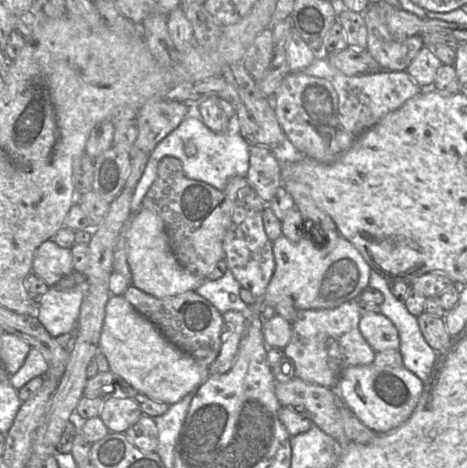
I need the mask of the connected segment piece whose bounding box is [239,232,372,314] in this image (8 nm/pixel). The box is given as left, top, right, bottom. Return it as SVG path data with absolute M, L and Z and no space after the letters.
M328 232L327 239L326 246L318 247L309 233L298 242L291 242L283 235L279 236L272 242L275 268L262 299L260 301L256 300L247 289L241 287L239 294L242 301L249 307L258 307L261 314L263 306L274 308L284 297L292 298L297 311L333 309L349 300L358 300L362 291L369 286L370 272L372 270L370 265L365 261L361 253L339 232Z

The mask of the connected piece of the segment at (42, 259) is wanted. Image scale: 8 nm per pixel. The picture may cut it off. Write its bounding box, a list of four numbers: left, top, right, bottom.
[32,239,74,287]

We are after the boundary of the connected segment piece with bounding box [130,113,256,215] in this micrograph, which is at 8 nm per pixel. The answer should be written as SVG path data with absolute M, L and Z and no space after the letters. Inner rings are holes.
M190 113L187 115L183 121L180 123L180 125L174 129L170 134L168 134L163 140L161 140L157 146L154 148L154 150L150 153L148 162L146 164L145 170L139 179L135 189L133 190L133 196L131 199L131 214L135 215L135 213L141 208L141 202L146 195L147 191L149 190L150 186L154 182L154 180L157 177L157 169L159 162L162 158L166 156L172 156L177 159L179 159L182 163L182 169L184 175L193 180L199 180L203 181L214 188L223 191L227 181L234 177L234 176L242 176L246 177L249 169L249 147L250 145L256 145L256 144L250 144L248 143L240 134L239 128L235 129L228 129L226 132L223 133L215 133L212 130L210 130L199 118L198 114L196 113ZM192 140L196 147L197 147L197 153L194 156L187 156L184 151L184 144Z

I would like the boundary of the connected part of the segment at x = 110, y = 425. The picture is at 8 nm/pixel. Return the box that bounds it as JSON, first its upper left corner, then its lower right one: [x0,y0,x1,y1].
[100,397,142,433]

